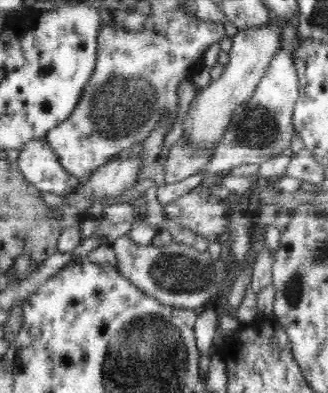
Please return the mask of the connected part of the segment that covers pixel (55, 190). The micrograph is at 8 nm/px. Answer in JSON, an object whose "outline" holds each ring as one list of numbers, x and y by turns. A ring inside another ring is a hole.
{"outline":[[45,138,28,141,20,149,17,165,23,178,38,191,75,197,82,178,65,171]]}

